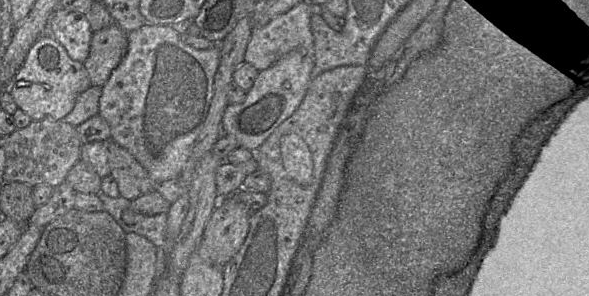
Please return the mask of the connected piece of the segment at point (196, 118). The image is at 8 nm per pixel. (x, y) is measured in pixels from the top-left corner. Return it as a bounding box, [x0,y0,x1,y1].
[99,24,220,185]

